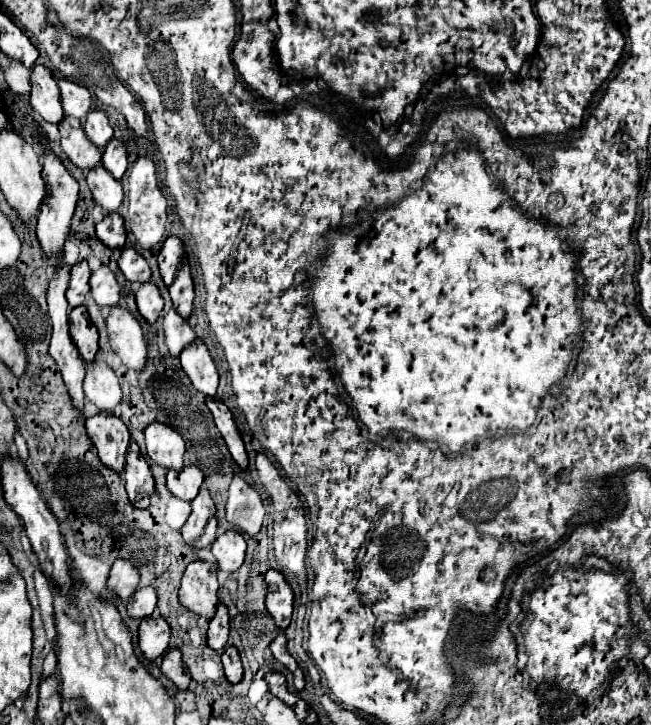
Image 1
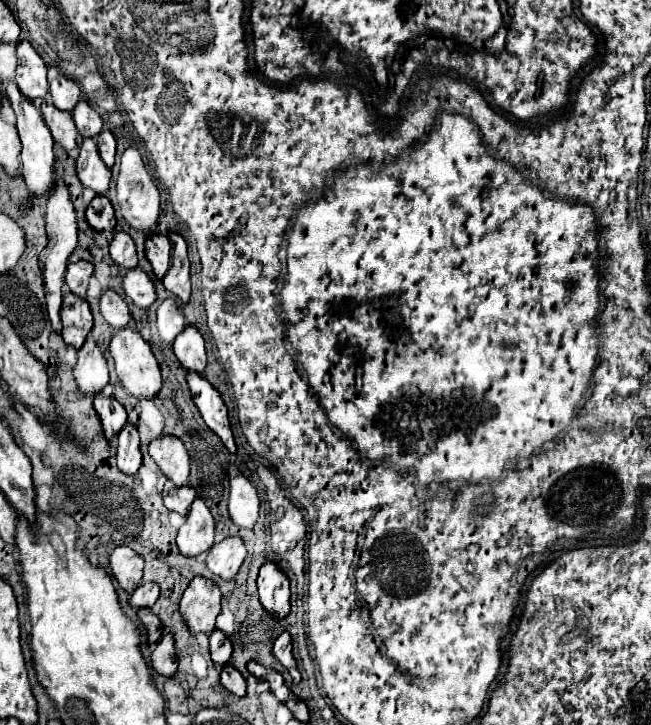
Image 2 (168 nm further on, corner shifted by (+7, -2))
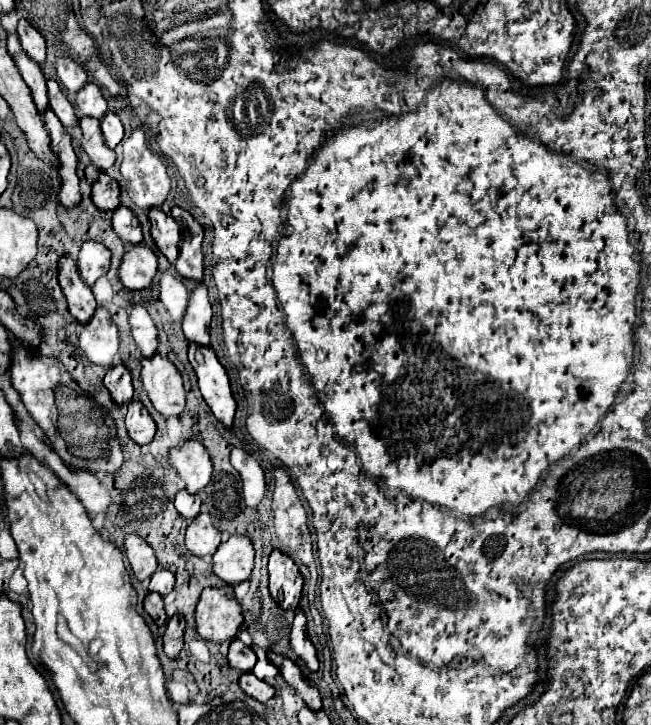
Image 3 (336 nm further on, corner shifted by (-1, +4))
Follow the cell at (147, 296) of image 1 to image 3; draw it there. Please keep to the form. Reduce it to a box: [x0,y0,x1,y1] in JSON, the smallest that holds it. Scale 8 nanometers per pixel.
[119,245,157,291]

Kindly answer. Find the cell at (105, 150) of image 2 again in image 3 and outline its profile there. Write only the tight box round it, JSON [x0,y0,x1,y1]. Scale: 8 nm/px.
[101,111,123,149]

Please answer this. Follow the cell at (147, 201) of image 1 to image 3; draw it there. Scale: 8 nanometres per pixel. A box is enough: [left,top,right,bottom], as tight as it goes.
[121,129,169,209]

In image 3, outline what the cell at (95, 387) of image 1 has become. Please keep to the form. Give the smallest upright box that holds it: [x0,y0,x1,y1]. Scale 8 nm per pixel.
[79,307,119,367]

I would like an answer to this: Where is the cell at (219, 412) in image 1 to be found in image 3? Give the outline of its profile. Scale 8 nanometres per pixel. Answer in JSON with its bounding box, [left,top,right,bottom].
[189,343,235,427]

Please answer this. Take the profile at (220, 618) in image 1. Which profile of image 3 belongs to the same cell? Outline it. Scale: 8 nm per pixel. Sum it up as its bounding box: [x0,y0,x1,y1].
[227,639,257,673]

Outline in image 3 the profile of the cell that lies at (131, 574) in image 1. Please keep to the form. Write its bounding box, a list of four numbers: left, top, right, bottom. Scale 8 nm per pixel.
[125,535,157,581]

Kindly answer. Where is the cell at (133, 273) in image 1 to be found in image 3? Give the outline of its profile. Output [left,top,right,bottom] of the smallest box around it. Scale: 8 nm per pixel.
[113,205,143,243]

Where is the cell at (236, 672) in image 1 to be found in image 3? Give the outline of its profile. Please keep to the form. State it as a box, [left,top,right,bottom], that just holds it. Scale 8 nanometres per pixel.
[239,673,275,703]

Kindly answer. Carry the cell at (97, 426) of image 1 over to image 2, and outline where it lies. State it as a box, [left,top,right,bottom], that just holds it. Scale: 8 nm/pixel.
[93,393,127,441]

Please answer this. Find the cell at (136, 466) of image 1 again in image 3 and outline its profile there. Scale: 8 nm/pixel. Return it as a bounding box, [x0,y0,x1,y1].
[125,399,155,445]

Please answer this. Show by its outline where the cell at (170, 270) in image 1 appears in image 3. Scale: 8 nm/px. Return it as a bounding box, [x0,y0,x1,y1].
[149,209,181,263]

